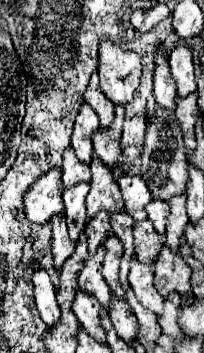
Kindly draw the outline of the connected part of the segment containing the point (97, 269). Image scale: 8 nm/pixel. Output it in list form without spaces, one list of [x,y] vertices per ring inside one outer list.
[[[104,246],[98,248],[94,256],[84,260],[84,268],[78,272],[78,286],[92,296],[96,296],[106,310],[106,300],[110,300],[110,288],[102,276],[102,260],[104,260]]]

